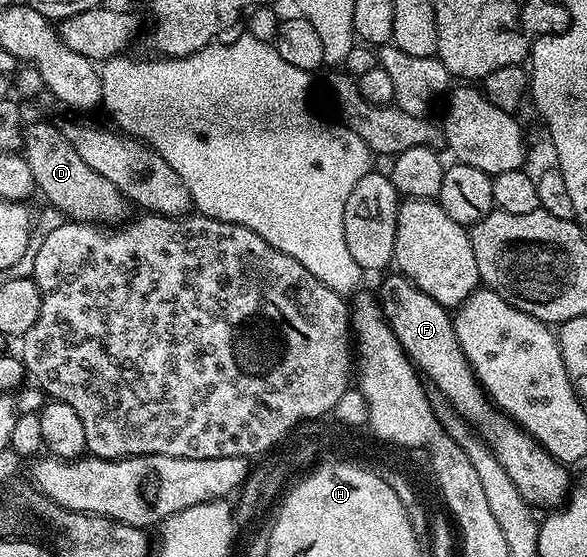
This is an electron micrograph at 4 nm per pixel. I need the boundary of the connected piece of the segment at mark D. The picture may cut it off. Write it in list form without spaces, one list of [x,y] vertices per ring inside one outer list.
[[[35,121],[23,131],[23,158],[29,163],[29,171],[33,171],[36,190],[56,209],[64,213],[64,218],[73,221],[98,223],[103,227],[111,227],[116,223],[128,220],[127,207],[129,201],[113,183],[93,171],[85,160],[77,155],[68,134],[47,121]]]

